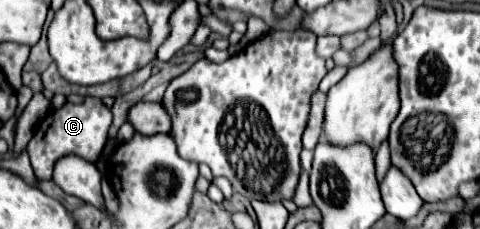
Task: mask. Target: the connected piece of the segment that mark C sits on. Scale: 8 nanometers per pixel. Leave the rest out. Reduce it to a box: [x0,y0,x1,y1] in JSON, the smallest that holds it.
[28,96,112,180]

